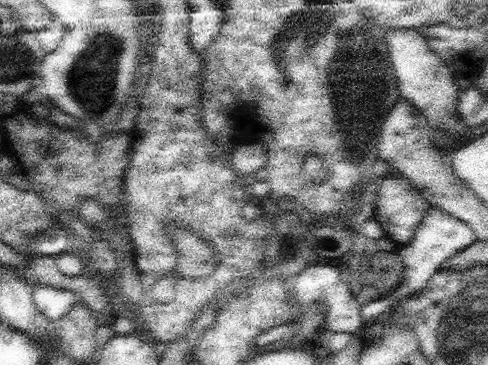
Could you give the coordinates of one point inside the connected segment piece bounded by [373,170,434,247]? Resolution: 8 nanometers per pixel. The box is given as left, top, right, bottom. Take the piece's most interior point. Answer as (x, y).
(400, 207)

